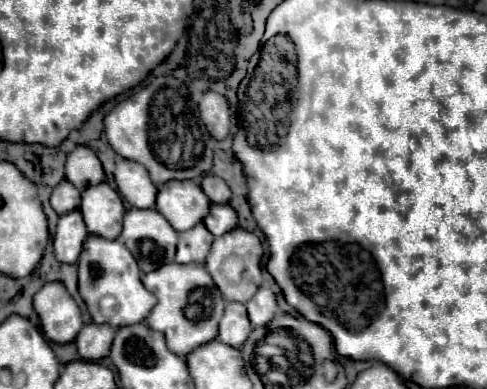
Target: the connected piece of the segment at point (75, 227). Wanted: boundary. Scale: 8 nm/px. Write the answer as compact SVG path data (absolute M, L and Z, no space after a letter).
M72 210L60 216L56 236L54 236L56 258L64 264L76 264L86 236L88 236L88 230L86 230L80 210Z

